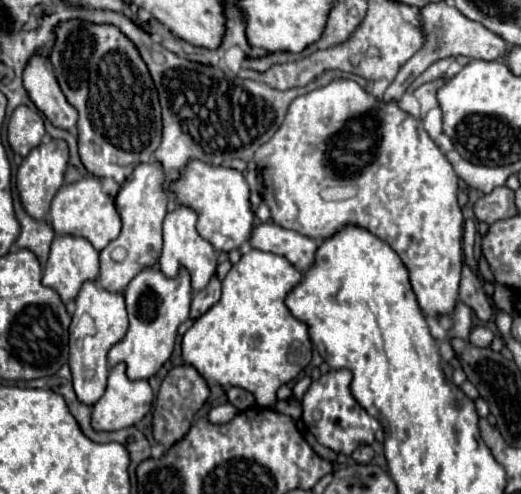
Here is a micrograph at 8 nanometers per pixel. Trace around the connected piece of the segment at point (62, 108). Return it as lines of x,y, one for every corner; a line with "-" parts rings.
34,52
24,70
24,88
34,106
58,128
72,130
78,114
62,96
48,58
42,52

